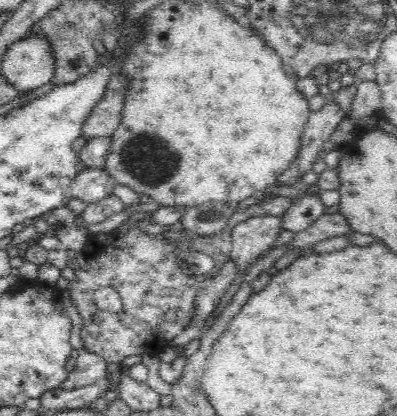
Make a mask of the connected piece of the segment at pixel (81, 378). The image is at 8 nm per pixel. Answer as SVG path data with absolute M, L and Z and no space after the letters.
M83 349L83 351L77 352L76 356L76 367L60 383L61 389L67 391L77 389L89 385L97 378L101 379L105 374L109 373L111 366L101 355Z

